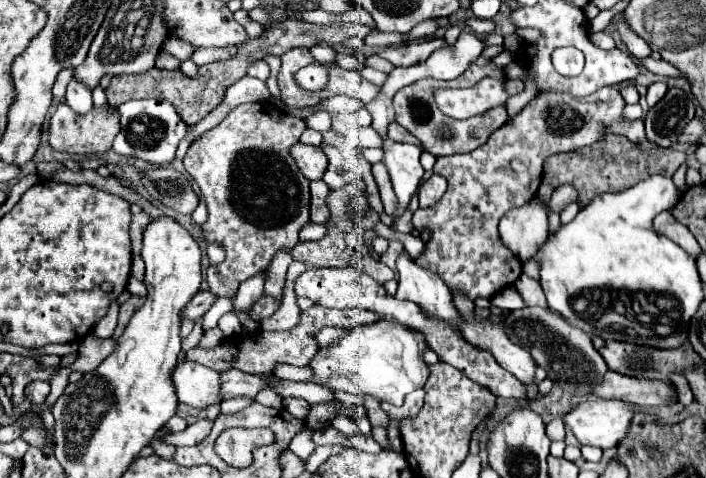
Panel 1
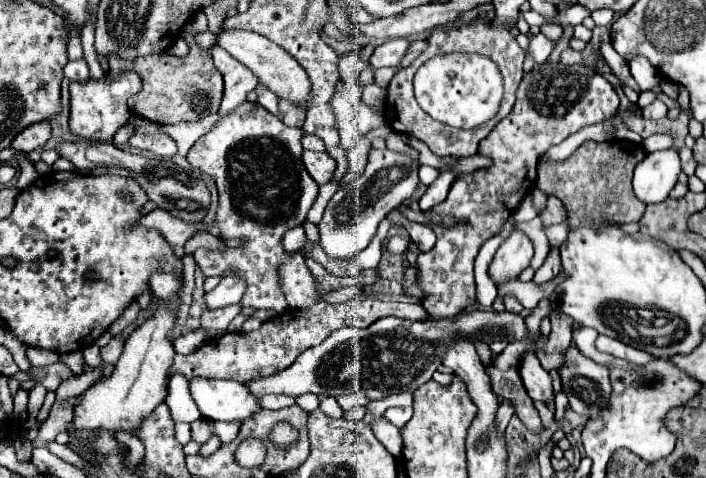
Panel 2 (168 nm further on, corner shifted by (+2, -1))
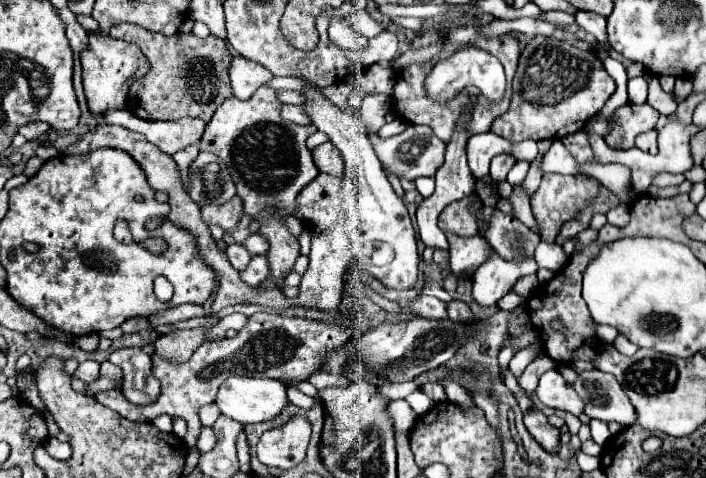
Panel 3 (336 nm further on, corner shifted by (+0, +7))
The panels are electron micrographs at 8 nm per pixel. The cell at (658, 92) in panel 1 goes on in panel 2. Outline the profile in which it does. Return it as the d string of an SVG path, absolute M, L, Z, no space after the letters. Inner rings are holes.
M657 98L653 104L645 106L643 108L643 116L645 118L651 118L651 120L657 120L657 118L663 118L667 114L667 106Z

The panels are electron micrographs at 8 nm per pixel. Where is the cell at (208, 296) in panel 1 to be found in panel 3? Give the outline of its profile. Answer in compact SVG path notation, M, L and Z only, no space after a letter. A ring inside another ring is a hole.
M253 256L249 266L241 272L243 282L259 286L263 280L267 280L271 276L271 268L269 268L269 260L267 256Z

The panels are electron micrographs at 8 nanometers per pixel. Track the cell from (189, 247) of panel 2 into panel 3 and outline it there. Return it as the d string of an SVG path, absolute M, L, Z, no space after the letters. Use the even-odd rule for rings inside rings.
M251 234L247 240L245 240L245 248L251 256L255 254L267 254L269 250L269 244L267 244L267 238L263 238L261 234Z

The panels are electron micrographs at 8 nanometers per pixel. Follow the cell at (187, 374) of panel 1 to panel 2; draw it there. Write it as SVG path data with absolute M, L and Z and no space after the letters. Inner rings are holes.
M191 378L189 390L197 408L207 420L241 422L259 410L259 400L235 380Z

